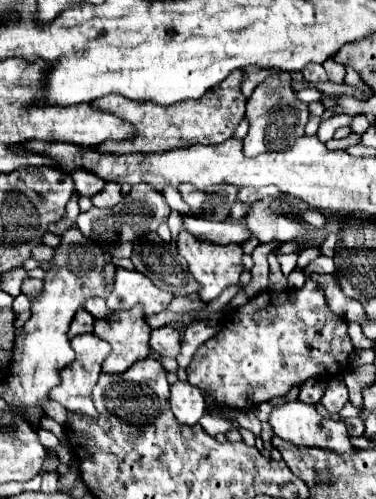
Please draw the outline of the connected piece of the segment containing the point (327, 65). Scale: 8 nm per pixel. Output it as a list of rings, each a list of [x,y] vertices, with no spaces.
[[[326,59],[326,61],[324,61],[324,69],[326,69],[330,81],[334,81],[334,83],[344,83],[344,75],[346,75],[346,73],[344,73],[344,67],[342,67],[342,65],[334,63],[332,59]]]

